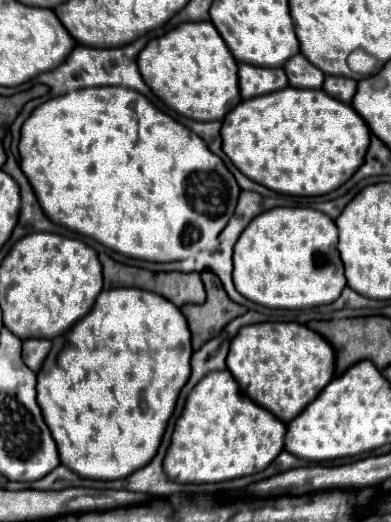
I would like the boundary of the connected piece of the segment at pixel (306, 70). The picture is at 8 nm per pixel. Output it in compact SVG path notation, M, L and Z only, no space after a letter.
M301 53L295 55L295 57L291 57L285 63L283 69L285 69L285 75L287 75L291 87L319 89L323 85L323 79L325 79L325 75L315 65L311 65Z

